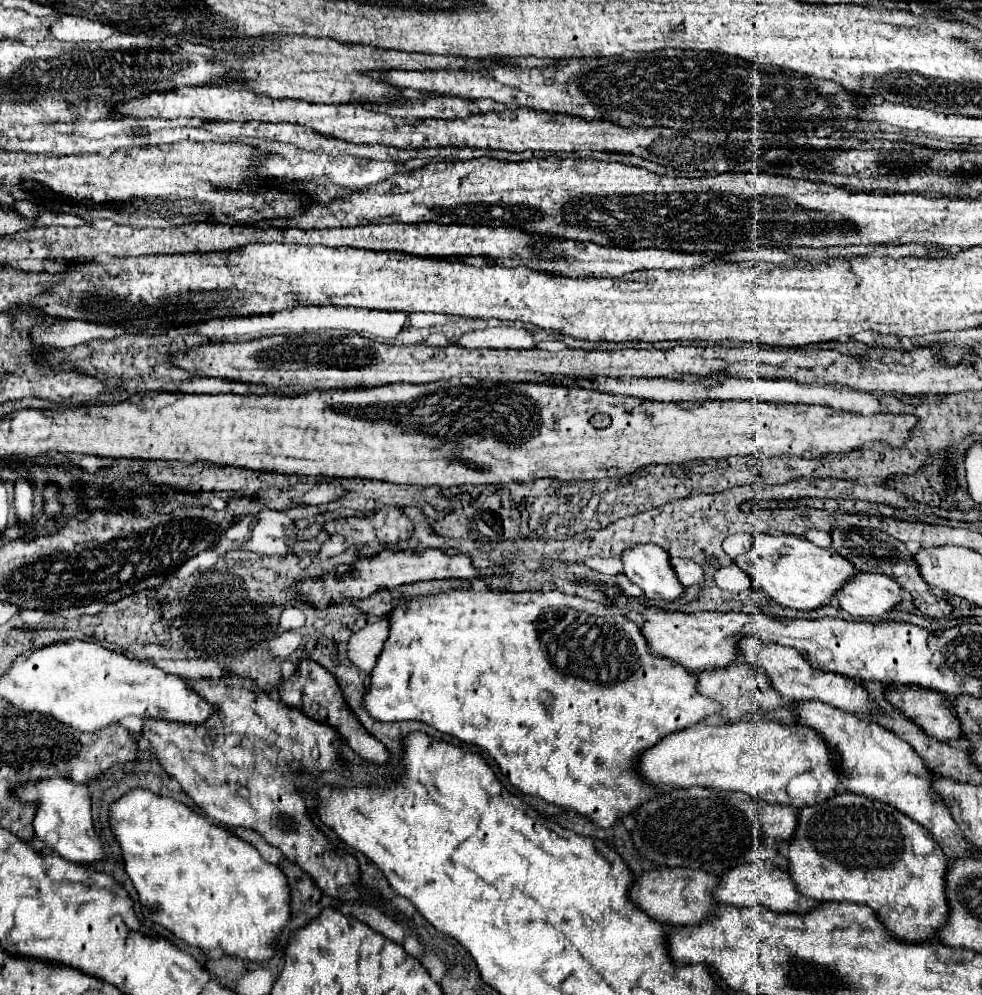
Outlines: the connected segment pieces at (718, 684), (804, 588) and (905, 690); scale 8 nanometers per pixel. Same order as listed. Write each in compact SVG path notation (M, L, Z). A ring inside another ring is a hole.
M747 663L729 665L723 669L705 669L705 671L697 673L697 691L715 699L723 707L721 717L727 717L731 721L737 721L739 717L753 711L755 707L761 711L781 707L781 695L775 693L775 689L771 689L767 675L761 669L751 669L751 665L747 665Z
M783 533L755 535L751 549L735 557L735 563L749 575L753 587L763 589L775 603L799 611L815 611L829 605L835 589L839 589L847 577L855 575L855 567L849 561L843 561L833 549L823 549L803 537Z
M887 685L885 699L909 721L939 741L961 739L955 717L943 709L943 695L915 685Z

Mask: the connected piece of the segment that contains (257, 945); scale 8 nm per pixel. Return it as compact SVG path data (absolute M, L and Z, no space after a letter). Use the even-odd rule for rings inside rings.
M141 787L109 805L109 825L121 845L125 873L137 889L141 911L149 915L149 921L165 927L189 947L203 951L221 949L225 955L247 961L273 957L279 933L291 917L287 909L287 881L283 881L279 867L267 863L255 847L231 835L225 827L213 825L187 805Z

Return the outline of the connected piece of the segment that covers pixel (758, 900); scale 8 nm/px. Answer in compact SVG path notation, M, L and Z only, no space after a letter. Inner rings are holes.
M755 861L755 863L747 863L747 865L737 865L729 871L725 871L721 875L721 881L717 883L717 887L713 889L713 899L719 903L729 903L735 907L747 907L747 905L763 905L763 907L771 907L773 911L795 911L795 913L805 913L811 907L817 907L817 901L803 897L801 893L797 893L797 889L793 887L793 881L789 877L787 871L781 871L775 865L767 865L767 861Z

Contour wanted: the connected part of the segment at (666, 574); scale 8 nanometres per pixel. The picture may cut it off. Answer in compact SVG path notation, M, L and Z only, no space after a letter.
M635 545L623 551L621 561L623 573L645 591L647 599L675 601L683 593L683 585L673 573L669 555L659 545Z

